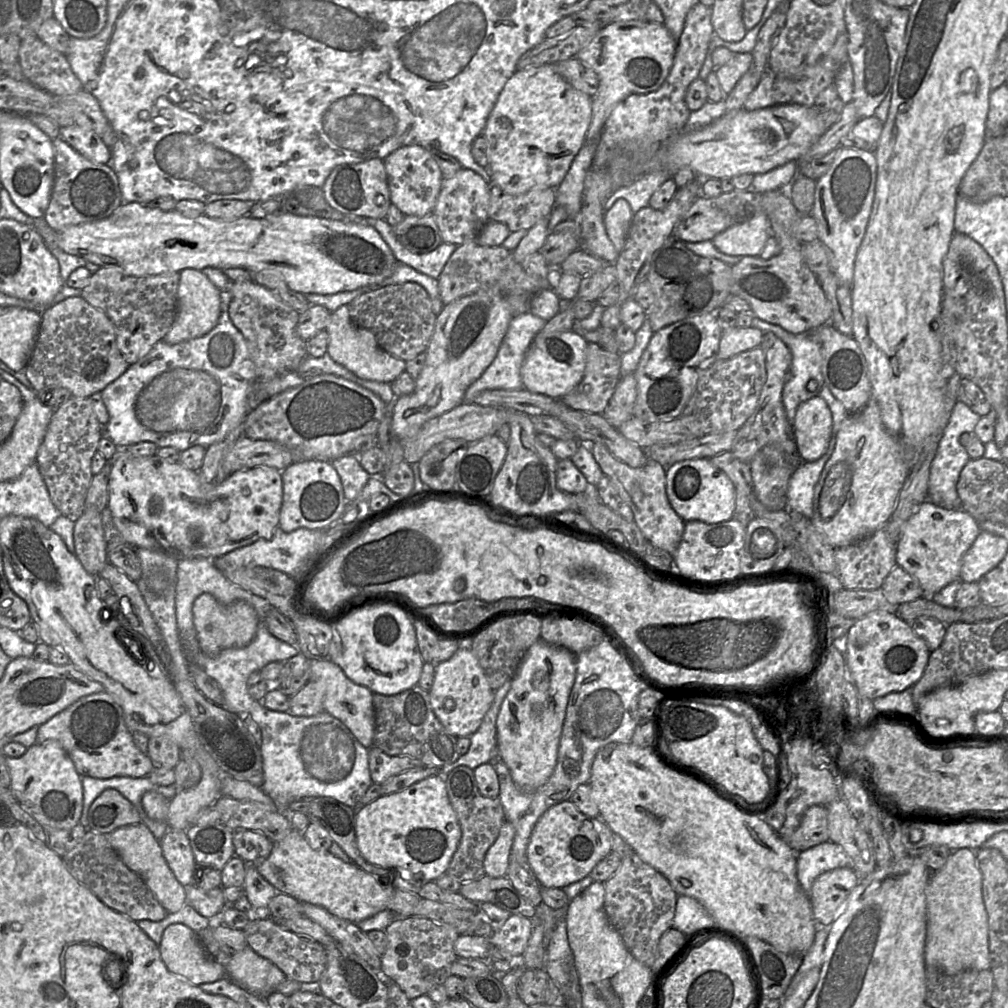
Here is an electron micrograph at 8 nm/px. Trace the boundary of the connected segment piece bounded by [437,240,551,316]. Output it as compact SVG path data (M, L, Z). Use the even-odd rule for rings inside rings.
M476 240L458 245L437 279L444 305L479 291L485 291L503 296L514 316L529 310L530 299L536 292L551 289L547 278L535 279L529 276L523 266L514 259L512 251L502 246L484 246Z

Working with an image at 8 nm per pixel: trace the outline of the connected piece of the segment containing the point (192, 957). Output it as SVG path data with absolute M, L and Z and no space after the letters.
M184 924L166 927L158 947L167 969L194 985L226 977L225 967L206 953L197 933Z

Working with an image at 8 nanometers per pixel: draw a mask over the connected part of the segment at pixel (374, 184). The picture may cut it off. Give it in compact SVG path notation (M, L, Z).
M380 158L335 167L321 189L326 202L348 216L383 219L391 204L384 161Z

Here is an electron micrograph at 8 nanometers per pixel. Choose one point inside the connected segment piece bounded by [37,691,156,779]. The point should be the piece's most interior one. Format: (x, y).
(92, 730)

